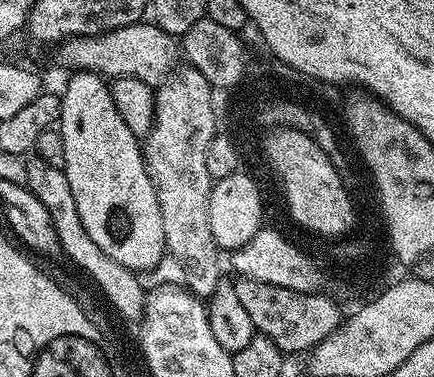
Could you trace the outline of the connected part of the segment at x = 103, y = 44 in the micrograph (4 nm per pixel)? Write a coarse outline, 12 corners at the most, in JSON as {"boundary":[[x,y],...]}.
{"boundary":[[152,22],[56,45],[70,73],[154,86],[179,60]]}

